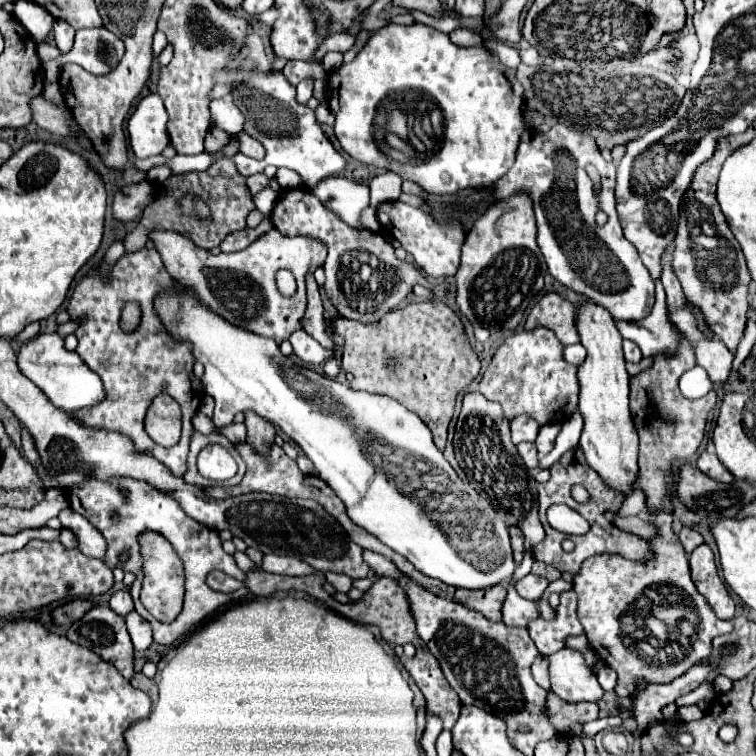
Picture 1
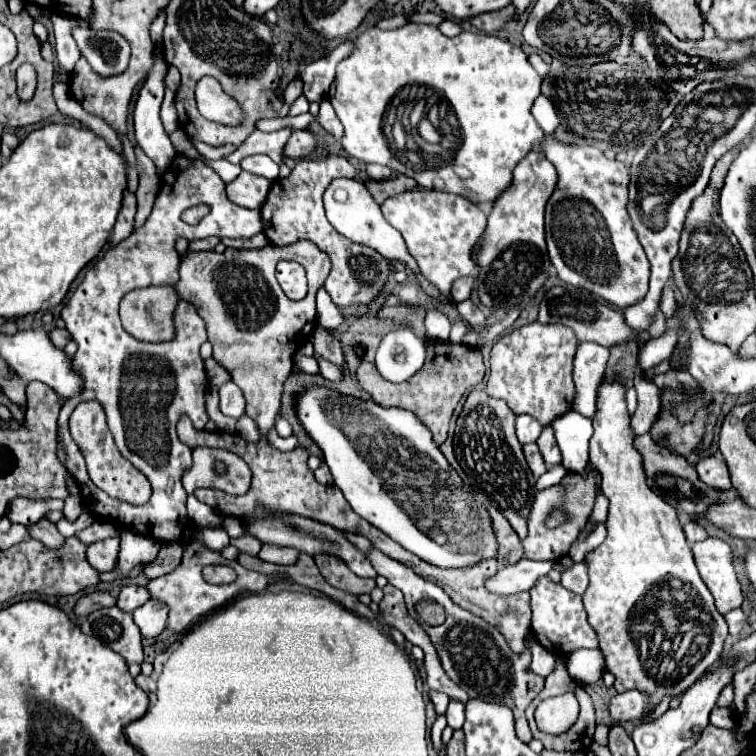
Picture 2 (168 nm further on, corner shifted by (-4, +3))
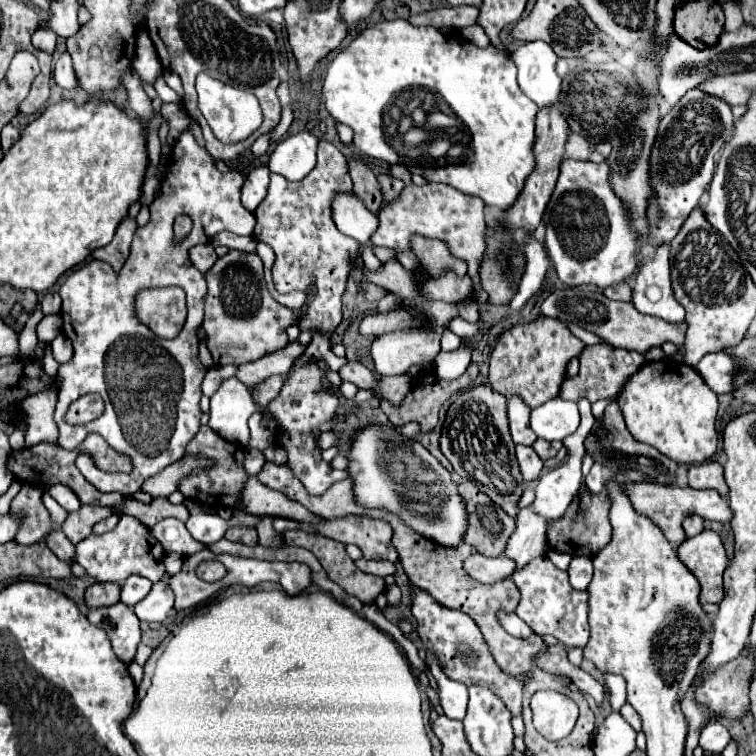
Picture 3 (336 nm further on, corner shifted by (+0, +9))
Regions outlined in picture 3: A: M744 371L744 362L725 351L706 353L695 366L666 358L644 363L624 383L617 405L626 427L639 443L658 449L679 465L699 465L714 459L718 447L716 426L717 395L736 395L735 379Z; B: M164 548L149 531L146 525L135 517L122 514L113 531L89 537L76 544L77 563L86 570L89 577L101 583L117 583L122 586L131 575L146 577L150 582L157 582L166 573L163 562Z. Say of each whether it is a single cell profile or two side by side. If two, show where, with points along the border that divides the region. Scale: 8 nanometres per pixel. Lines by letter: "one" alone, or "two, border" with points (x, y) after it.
A: two, border (694, 366), (693, 368), (701, 379), (717, 394)
B: one

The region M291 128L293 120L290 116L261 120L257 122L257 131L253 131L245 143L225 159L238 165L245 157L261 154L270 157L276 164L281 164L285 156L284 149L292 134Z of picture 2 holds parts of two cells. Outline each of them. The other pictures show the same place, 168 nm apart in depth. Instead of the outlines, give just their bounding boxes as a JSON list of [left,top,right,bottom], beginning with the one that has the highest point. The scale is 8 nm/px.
[[257,116,293,132],[225,128,291,165]]

